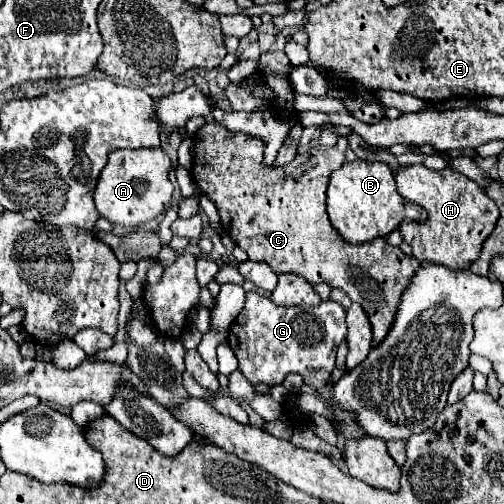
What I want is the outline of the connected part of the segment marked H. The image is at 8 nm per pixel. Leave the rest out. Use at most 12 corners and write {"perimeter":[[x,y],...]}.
{"perimeter":[[402,166],[398,192],[428,212],[400,224],[418,262],[466,270],[500,214],[452,168]]}

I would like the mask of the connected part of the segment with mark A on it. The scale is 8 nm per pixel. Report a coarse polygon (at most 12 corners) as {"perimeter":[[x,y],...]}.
{"perimeter":[[162,148],[112,150],[94,190],[112,224],[166,212],[174,186]]}

